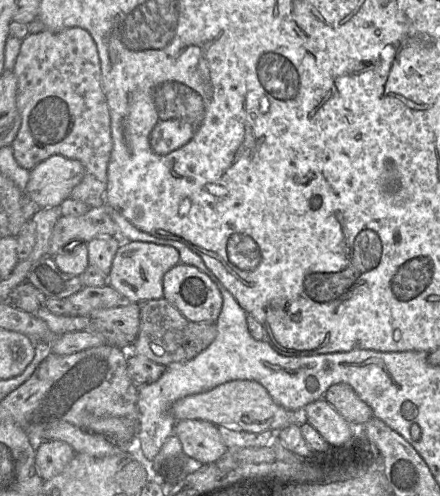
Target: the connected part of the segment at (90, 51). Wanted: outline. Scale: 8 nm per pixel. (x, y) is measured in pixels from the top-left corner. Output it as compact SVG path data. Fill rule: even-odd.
M71 27L61 32L44 30L29 33L22 39L12 71L17 79L16 100L21 115L21 124L11 145L18 164L31 171L52 155L78 160L83 165L84 175L73 188L70 198L83 201L91 208L105 205L108 162L112 150L111 122L101 82L98 51L89 32L82 27Z

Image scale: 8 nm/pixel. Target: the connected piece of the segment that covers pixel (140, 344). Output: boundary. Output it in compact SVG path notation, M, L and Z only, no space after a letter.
M165 298L142 301L139 333L132 344L132 352L165 366L194 358L207 348L217 335L215 322L193 322L184 317Z

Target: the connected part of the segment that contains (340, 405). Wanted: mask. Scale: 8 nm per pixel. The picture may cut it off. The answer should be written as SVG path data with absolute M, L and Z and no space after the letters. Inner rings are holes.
M348 384L332 385L325 392L323 399L355 427L361 427L373 417L371 407L361 400Z

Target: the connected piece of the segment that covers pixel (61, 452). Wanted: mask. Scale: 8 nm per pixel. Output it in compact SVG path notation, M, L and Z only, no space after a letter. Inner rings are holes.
M44 441L36 448L36 470L43 480L49 480L60 474L75 455L75 450L64 441Z

